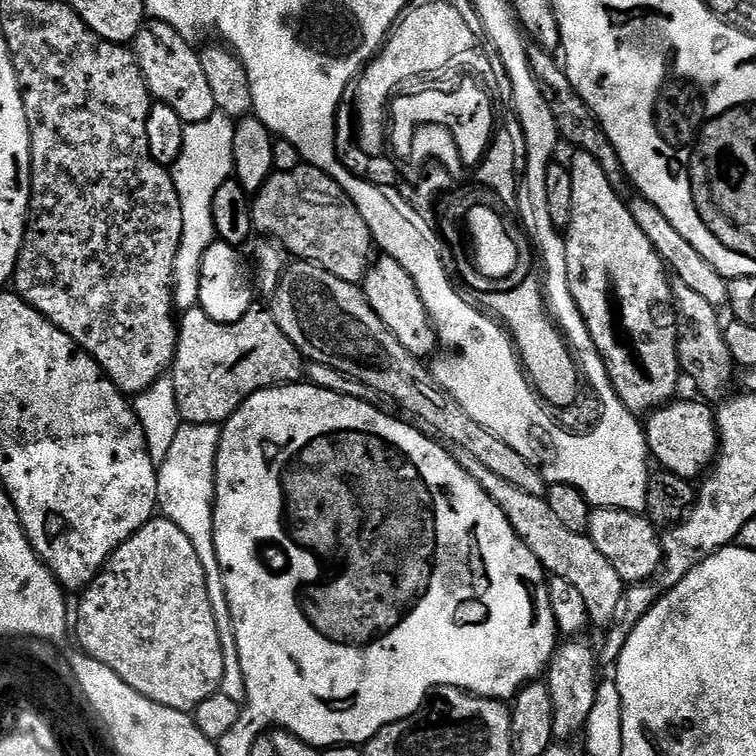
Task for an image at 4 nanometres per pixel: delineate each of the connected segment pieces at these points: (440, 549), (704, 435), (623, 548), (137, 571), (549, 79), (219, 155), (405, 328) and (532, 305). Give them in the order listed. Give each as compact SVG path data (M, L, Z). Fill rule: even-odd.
M301 382L301 383L298 383L298 384L286 384L286 385L283 385L283 386L281 386L281 387L278 387L278 388L263 388L263 390L262 390L262 391L260 391L260 392L255 392L255 394L254 394L254 395L252 395L252 396L251 396L251 398L250 398L250 399L248 399L248 400L247 400L247 401L246 401L246 403L244 403L244 405L242 405L242 406L241 406L241 407L240 407L240 408L239 408L239 409L238 409L238 410L237 410L237 411L236 411L236 413L235 413L235 414L234 414L234 415L233 415L233 416L231 416L231 417L230 417L230 418L229 418L229 420L225 420L225 421L224 421L224 423L223 423L223 425L222 425L222 427L221 427L221 428L220 428L220 445L219 445L219 446L218 446L218 454L217 454L217 455L216 455L216 503L215 503L215 504L213 504L213 506L212 506L212 529L213 529L213 530L214 530L214 546L215 546L215 547L216 547L216 549L217 549L217 550L218 550L218 566L222 566L222 582L226 582L226 602L230 602L230 618L234 618L234 638L238 638L238 662L242 662L242 678L246 678L246 692L247 692L247 694L248 694L248 698L247 698L247 701L246 701L246 703L245 703L245 704L244 704L244 705L243 705L243 708L242 708L242 711L241 711L241 714L240 714L240 728L241 728L241 729L244 729L244 730L246 730L246 728L248 728L248 737L247 737L247 739L248 739L248 740L249 740L249 741L254 741L254 740L256 740L256 739L257 739L257 738L259 738L259 736L260 736L260 735L261 735L261 734L264 734L264 733L267 733L267 732L268 732L268 731L269 731L269 728L268 728L268 724L273 724L273 725L272 725L272 726L271 726L271 727L272 727L272 728L273 728L273 729L276 729L276 730L283 730L283 731L286 731L286 732L289 732L289 733L290 733L290 734L294 734L294 735L295 735L295 736L297 736L297 737L298 737L298 738L302 738L302 739L303 739L303 740L304 740L304 741L305 741L305 742L307 742L307 743L308 743L308 744L311 744L311 745L312 745L312 747L313 747L313 748L315 748L315 749L317 749L317 750L323 750L323 749L325 749L325 748L338 748L338 747L341 747L341 746L363 746L363 745L365 745L365 744L367 744L367 743L368 743L368 741L369 741L369 740L373 740L373 739L374 739L374 738L375 738L375 737L376 737L376 735L378 735L378 734L379 734L379 732L381 732L381 730L383 730L383 728L385 728L385 726L386 726L386 725L387 725L387 724L393 724L393 723L394 723L394 722L398 722L398 721L399 721L399 720L405 720L405 719L406 719L406 718L407 718L407 717L408 717L408 716L413 716L413 714L415 714L415 712L417 712L417 710L418 710L418 709L419 709L419 708L423 708L423 707L424 707L424 705L425 705L425 703L426 703L426 701L427 701L427 700L428 700L428 699L429 699L429 696L430 696L430 693L431 693L431 692L432 692L432 691L433 691L433 689L435 689L435 688L436 688L436 687L437 687L437 686L443 686L443 687L445 687L445 688L463 688L463 689L464 689L464 691L466 691L466 692L473 692L473 694L475 694L475 696L485 696L485 698L486 698L486 699L488 699L488 700L499 700L499 701L501 701L501 702L508 702L508 701L511 701L511 700L512 700L512 699L513 699L513 697L515 697L515 695L516 695L516 693L517 693L517 692L519 692L519 691L520 691L520 689L521 689L521 688L523 688L523 687L524 687L524 685L525 685L525 684L531 684L531 683L533 683L533 681L535 681L535 680L536 680L536 679L537 679L537 678L540 678L540 677L543 677L543 676L544 676L544 675L545 675L545 672L546 672L546 669L547 669L547 667L548 667L548 665L549 665L549 664L551 664L551 663L552 663L552 656L553 656L553 655L554 655L554 654L555 654L555 653L556 653L556 650L557 650L557 647L558 647L558 633L557 633L557 630L556 630L556 622L555 622L555 620L554 620L554 610L553 610L553 609L552 609L552 607L551 607L551 606L550 606L550 598L549 598L549 597L548 597L548 580L547 580L547 579L546 579L546 573L545 573L545 570L544 570L544 567L543 567L543 566L542 566L542 565L541 565L541 564L540 564L540 559L539 559L539 558L538 558L538 557L537 557L537 556L535 556L535 555L534 555L534 553L532 553L532 551L531 551L531 550L530 550L530 546L526 546L526 542L525 542L525 541L524 541L524 539L523 539L523 538L521 538L521 536L520 536L520 535L518 535L518 534L517 534L517 533L516 533L516 531L515 531L515 530L514 530L514 526L510 526L510 522L509 522L509 521L508 521L508 519L507 519L507 518L506 518L506 514L505 514L505 513L504 513L504 512L503 512L503 510L502 510L502 509L501 509L501 508L499 508L499 506L498 506L498 505L497 505L497 504L495 504L495 503L494 503L494 501L492 501L492 499L490 499L490 497L489 497L489 496L488 496L488 495L487 495L487 494L486 494L486 490L482 490L482 486L481 486L481 485L480 485L480 484L479 484L479 483L478 483L478 482L477 482L477 480L475 480L475 479L474 479L474 477L472 477L472 475L471 475L471 474L470 474L470 473L468 473L468 472L467 472L467 470L466 470L466 469L465 469L465 468L463 468L463 467L462 467L462 465L461 465L461 464L459 464L459 463L458 463L458 461L456 461L456 457L455 457L455 455L453 455L453 453L452 453L452 452L451 452L451 451L449 451L449 452L447 452L447 450L446 450L446 449L444 449L444 448L443 448L443 446L444 446L444 447L445 447L445 445L444 445L444 444L443 444L443 443L441 443L441 441L440 441L440 440L439 440L439 439L436 439L436 438L433 438L433 437L432 437L432 436L431 436L431 435L429 435L429 433L428 433L428 432L427 432L427 431L424 431L424 432L425 432L425 433L424 433L424 432L419 432L419 430L418 430L418 429L416 429L416 428L415 428L415 426L416 426L416 427L417 427L417 425L416 425L416 424L415 424L415 423L412 423L412 424L413 424L413 425L412 425L412 424L407 424L407 422L406 422L406 421L404 421L404 420L399 420L399 418L398 418L398 417L396 417L396 416L391 416L391 414L390 414L390 413L388 413L388 412L383 412L383 410L382 410L382 409L380 409L380 408L375 408L375 406L374 406L374 405L375 405L375 403L372 403L372 402L369 402L369 401L366 401L366 400L359 400L359 399L358 399L358 398L350 398L350 397L349 397L349 396L343 396L343 395L342 395L342 394L334 394L334 393L333 393L333 392L331 392L331 391L330 391L330 390L322 390L322 389L321 389L321 388L319 388L319 386L318 386L318 385L316 385L316 384L313 384L313 383L311 383L311 382Z
M696 400L669 402L653 411L646 420L648 450L661 469L673 472L689 482L695 476L703 477L704 468L711 469L718 456L718 429L716 412L707 403ZM708 407L708 408L707 408ZM649 419L649 420L648 420ZM704 472L704 473L703 473Z
M592 508L587 536L606 554L606 562L618 570L625 585L642 584L661 571L664 562L664 546L661 533L647 515L627 512L625 508Z
M153 518L147 524L143 524L125 544L112 551L111 558L104 563L104 569L83 589L80 598L80 605L77 608L75 605L74 608L74 636L76 632L77 642L84 647L81 648L83 655L102 662L102 666L110 666L110 670L114 670L114 674L118 674L118 678L122 678L126 686L138 690L138 694L150 698L150 702L158 702L167 708L192 714L199 704L210 698L210 694L220 691L224 659L222 642L218 638L218 622L214 622L214 606L210 606L210 594L206 590L206 570L202 570L202 562L198 562L198 553L194 551L190 538L186 538L186 534L182 534L182 530L174 526L174 522Z
M535 42L528 44L530 64L536 74L536 80L540 83L540 88L544 91L546 102L554 114L554 120L560 131L563 143L565 145L567 143L573 144L573 149L590 154L598 162L598 166L602 166L602 170L606 170L606 178L610 178L613 186L618 190L623 189L623 184L626 184L624 167L610 142L610 138L602 130L602 126L596 120L596 116L590 110L590 106L586 106L584 99L574 90L570 78L558 63L557 57L555 60L552 56L555 55L551 51L541 48Z
M216 111L210 118L206 118L206 122L187 125L184 129L182 154L171 169L179 202L182 203L183 234L174 277L174 303L180 310L197 307L200 298L202 258L209 246L218 240L213 222L214 194L218 194L218 186L222 186L222 182L226 182L233 175L232 151L235 133L233 117L227 116L225 112Z
M381 255L364 277L362 287L364 297L370 302L374 314L382 318L390 334L394 334L394 338L398 338L398 342L402 342L402 346L406 346L412 356L428 358L428 355L438 348L436 325L432 323L432 318L422 302L422 294L418 294L418 286L414 286L414 278L406 274L402 262Z
M536 279L512 296L490 298L487 311L508 324L514 338L519 339L519 345L516 348L523 350L528 360L528 368L532 368L532 374L536 376L536 384L540 384L544 396L548 396L548 400L556 400L556 404L565 404L569 407L572 396L579 396L576 392L576 384L580 377L576 369L577 357L559 327L554 323L553 317L546 311L546 292L544 296L540 285L541 281Z

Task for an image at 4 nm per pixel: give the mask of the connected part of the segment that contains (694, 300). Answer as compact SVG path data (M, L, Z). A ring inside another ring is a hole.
M677 283L676 288L676 304L680 307L680 316L684 319L684 332L682 328L682 335L678 340L678 351L680 353L680 366L685 377L688 376L694 383L700 387L699 395L705 401L713 402L712 400L719 401L725 395L724 391L732 384L732 371L734 365L732 363L732 355L726 346L726 338L724 337L725 325L720 324L721 313L714 307L710 306L710 302L706 302L706 298L701 298L695 290L690 290L690 286L682 283Z

